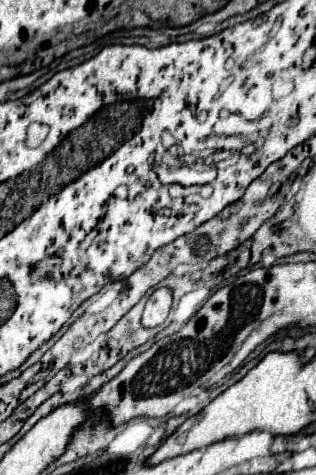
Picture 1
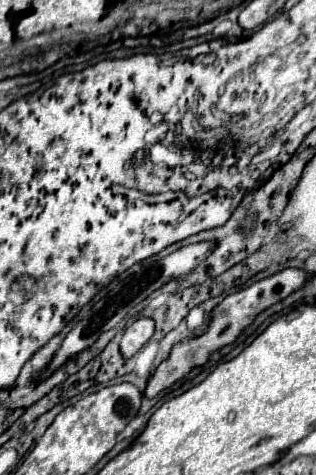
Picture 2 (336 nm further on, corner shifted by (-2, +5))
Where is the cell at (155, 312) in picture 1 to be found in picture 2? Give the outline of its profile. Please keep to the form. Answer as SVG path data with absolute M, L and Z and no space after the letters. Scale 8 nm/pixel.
M150 317L136 319L126 331L120 341L120 351L124 357L132 357L148 339L154 335L154 321Z

